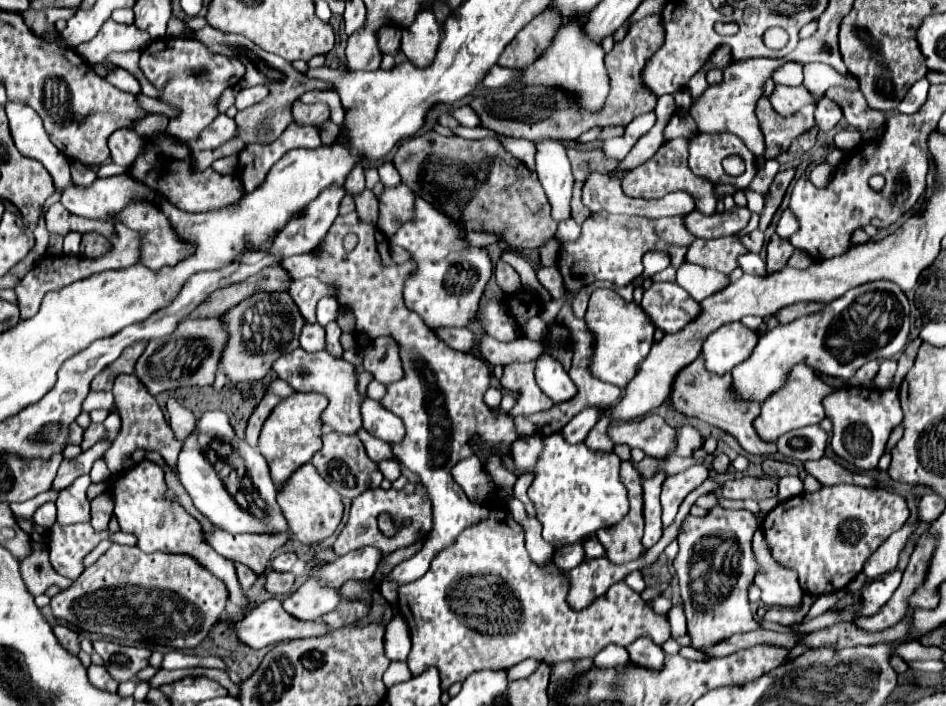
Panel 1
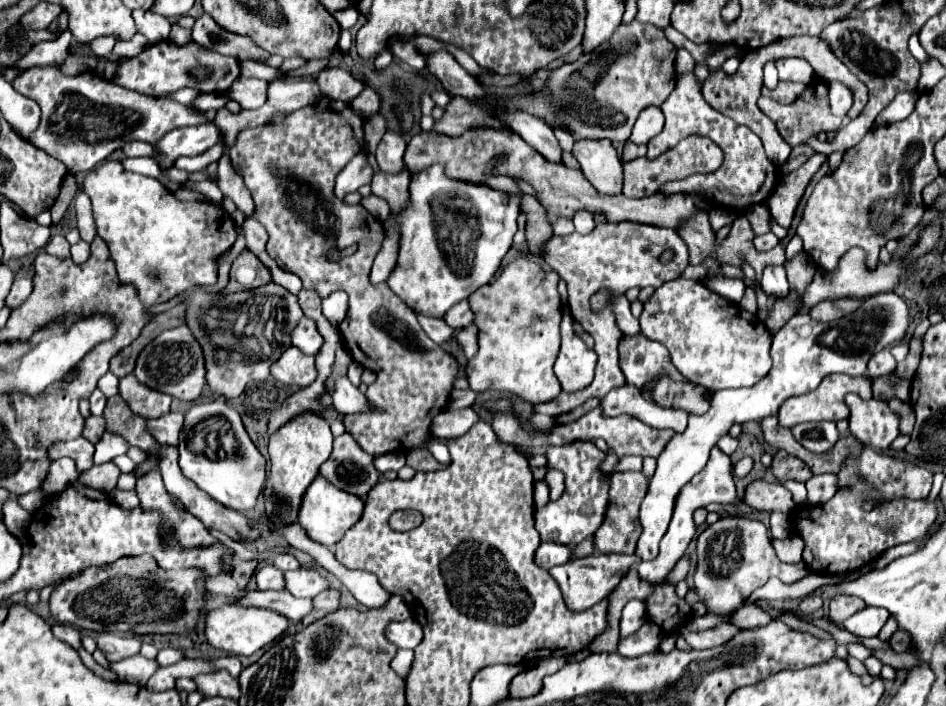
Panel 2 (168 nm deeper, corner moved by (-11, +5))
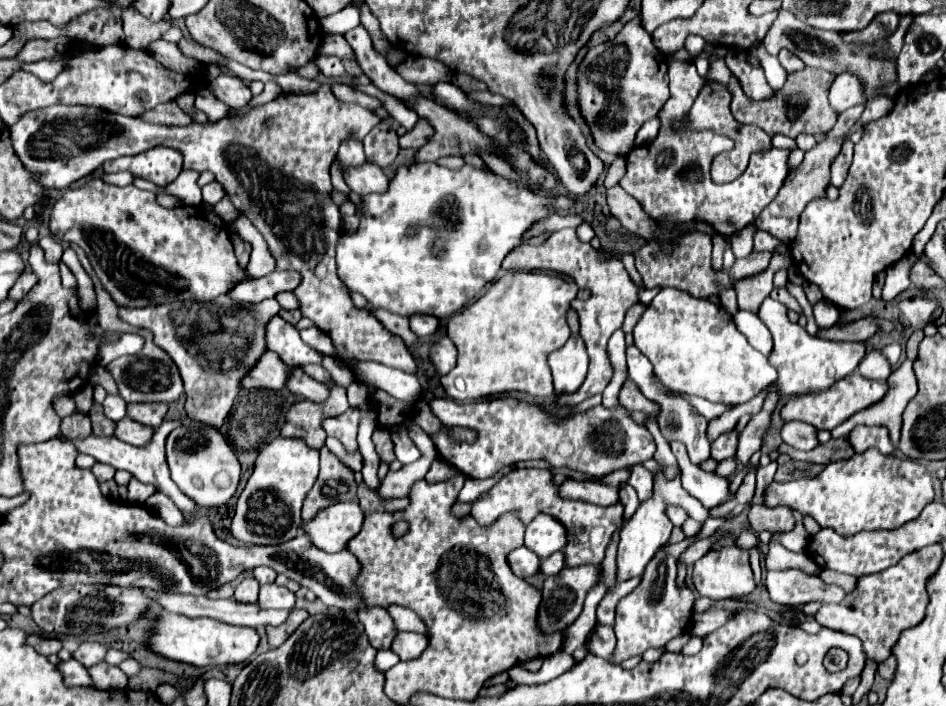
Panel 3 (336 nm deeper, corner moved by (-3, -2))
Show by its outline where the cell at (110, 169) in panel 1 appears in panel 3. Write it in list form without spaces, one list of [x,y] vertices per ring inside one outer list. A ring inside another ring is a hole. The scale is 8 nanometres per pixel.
[[[120,172],[120,174],[100,174],[100,178],[106,184],[116,184],[116,186],[126,186],[126,184],[130,184],[134,180],[134,178],[128,176],[128,172]]]

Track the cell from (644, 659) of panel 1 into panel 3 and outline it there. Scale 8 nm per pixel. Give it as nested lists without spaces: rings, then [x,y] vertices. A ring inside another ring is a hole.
[[[596,624],[586,648],[590,654],[594,656],[600,656],[600,658],[606,658],[612,656],[612,648],[616,646],[616,638],[614,638],[614,630],[612,626],[606,626],[606,624]]]

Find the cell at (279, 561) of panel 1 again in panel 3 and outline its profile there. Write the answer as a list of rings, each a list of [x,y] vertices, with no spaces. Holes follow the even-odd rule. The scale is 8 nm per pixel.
[[[258,566],[258,568],[254,568],[252,576],[254,576],[254,578],[256,578],[260,584],[270,584],[270,582],[274,582],[274,578],[276,578],[276,572],[272,572],[272,568]]]

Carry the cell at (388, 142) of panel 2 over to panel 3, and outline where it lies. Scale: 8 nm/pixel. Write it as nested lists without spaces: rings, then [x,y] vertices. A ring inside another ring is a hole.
[[[380,122],[364,140],[366,160],[386,168],[398,156],[398,134],[388,122]]]

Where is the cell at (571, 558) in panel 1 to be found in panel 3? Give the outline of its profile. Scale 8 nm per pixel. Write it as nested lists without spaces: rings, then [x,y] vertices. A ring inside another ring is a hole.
[[[524,546],[514,548],[508,554],[506,560],[508,560],[510,570],[516,572],[516,576],[522,576],[522,578],[534,576],[536,574],[536,568],[540,566],[540,558],[538,556],[532,556],[532,552],[528,552],[528,548],[524,548]]]

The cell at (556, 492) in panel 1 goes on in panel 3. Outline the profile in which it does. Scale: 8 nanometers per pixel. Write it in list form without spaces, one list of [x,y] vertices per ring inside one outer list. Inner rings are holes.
[[[540,514],[526,526],[524,546],[542,560],[562,550],[564,540],[566,540],[566,532],[564,528],[560,528],[560,524],[556,524],[556,520],[552,520],[552,516]]]

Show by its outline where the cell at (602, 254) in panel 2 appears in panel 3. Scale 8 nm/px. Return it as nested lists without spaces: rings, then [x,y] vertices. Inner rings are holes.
[[[566,228],[560,232],[554,232],[550,236],[550,240],[546,240],[540,246],[524,244],[524,246],[516,248],[516,252],[512,252],[504,260],[502,268],[504,270],[554,270],[554,272],[574,278],[580,288],[586,288],[592,292],[592,296],[588,300],[574,300],[572,302],[572,308],[580,316],[580,336],[588,348],[588,358],[590,358],[588,376],[586,376],[584,384],[574,394],[558,396],[558,402],[562,406],[576,406],[578,402],[582,402],[594,394],[600,394],[612,378],[612,364],[606,354],[608,338],[622,326],[626,310],[638,302],[638,290],[640,290],[630,280],[622,262],[620,260],[600,262],[600,254],[588,242],[580,242],[574,228]]]

